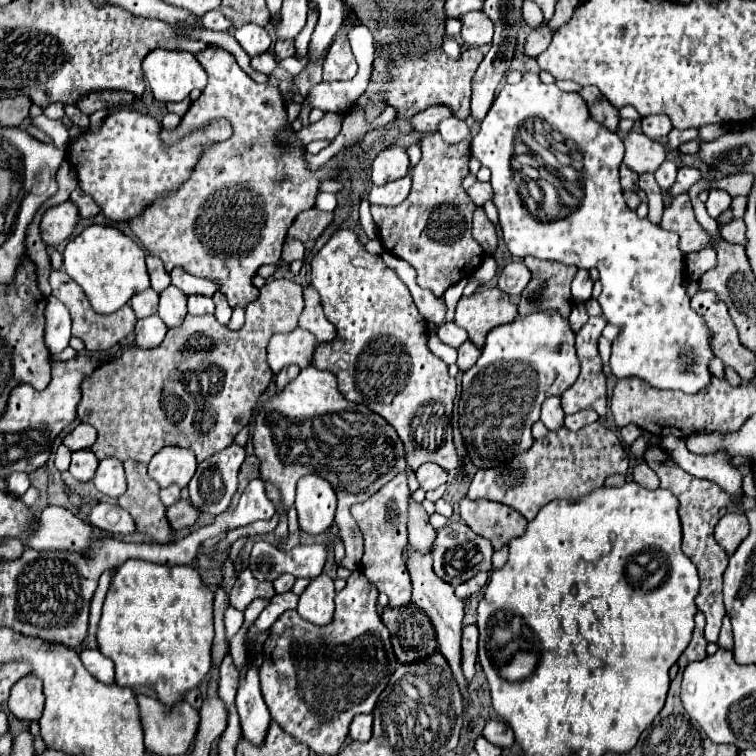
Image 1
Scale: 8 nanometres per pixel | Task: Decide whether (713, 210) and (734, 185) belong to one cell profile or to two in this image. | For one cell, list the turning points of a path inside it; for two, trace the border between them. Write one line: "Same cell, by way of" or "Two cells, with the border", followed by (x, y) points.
Two cells, with the border (710, 189), (718, 189), (727, 192), (732, 198)

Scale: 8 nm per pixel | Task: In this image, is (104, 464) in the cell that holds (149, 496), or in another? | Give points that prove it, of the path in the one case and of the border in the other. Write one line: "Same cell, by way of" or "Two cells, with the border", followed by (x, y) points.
Two cells, with the border (117, 502), (118, 498), (121, 497), (123, 493), (125, 493), (127, 486), (123, 462)

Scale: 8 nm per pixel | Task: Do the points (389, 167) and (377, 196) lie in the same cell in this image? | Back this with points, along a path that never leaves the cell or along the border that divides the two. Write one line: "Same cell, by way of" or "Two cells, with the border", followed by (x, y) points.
Two cells, with the border (372, 184), (378, 186), (386, 185), (391, 181), (396, 181), (397, 179), (401, 179), (401, 177), (406, 177), (407, 173), (410, 172)

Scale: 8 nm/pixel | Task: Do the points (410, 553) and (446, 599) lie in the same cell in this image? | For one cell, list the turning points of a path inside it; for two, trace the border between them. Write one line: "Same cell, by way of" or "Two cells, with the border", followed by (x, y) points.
Same cell, by way of (428, 584)

